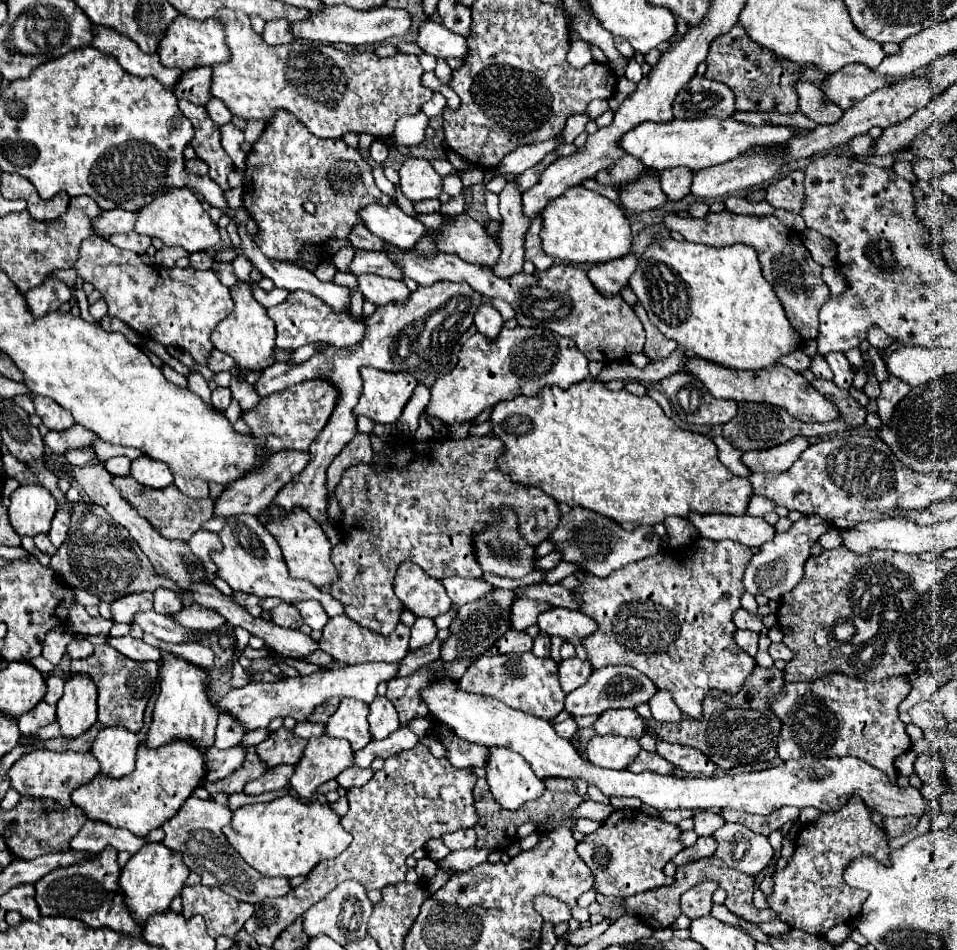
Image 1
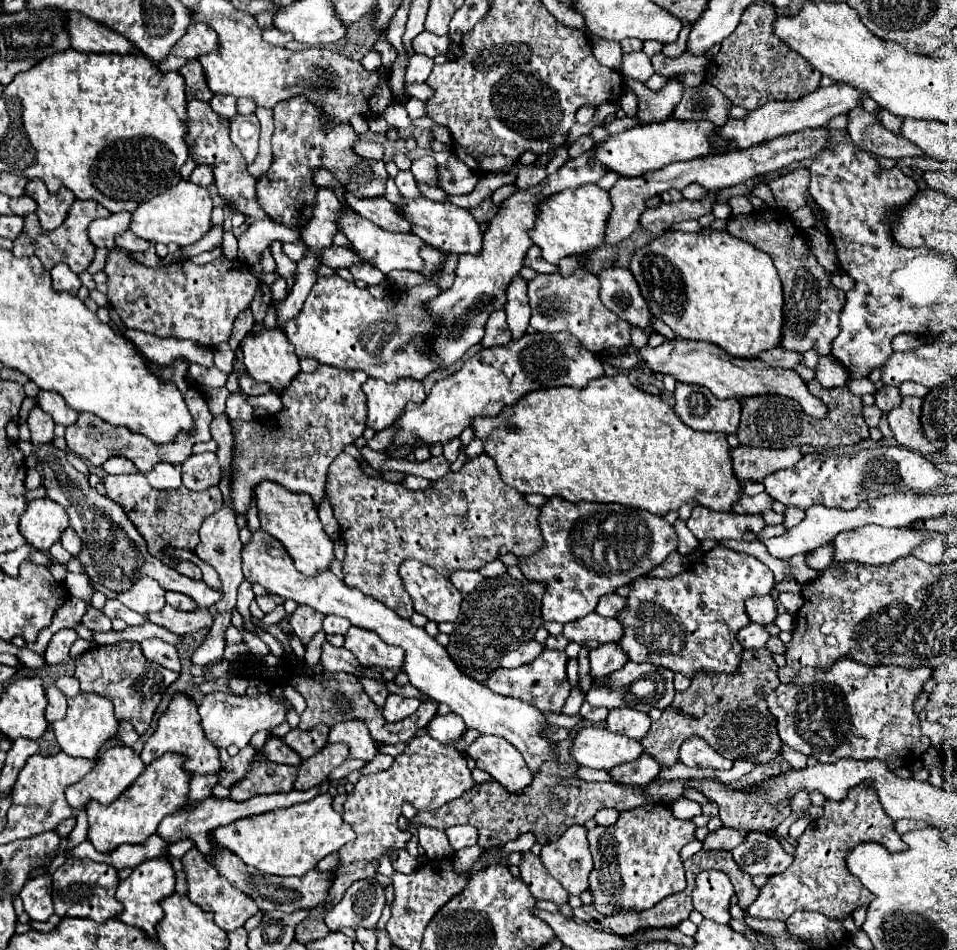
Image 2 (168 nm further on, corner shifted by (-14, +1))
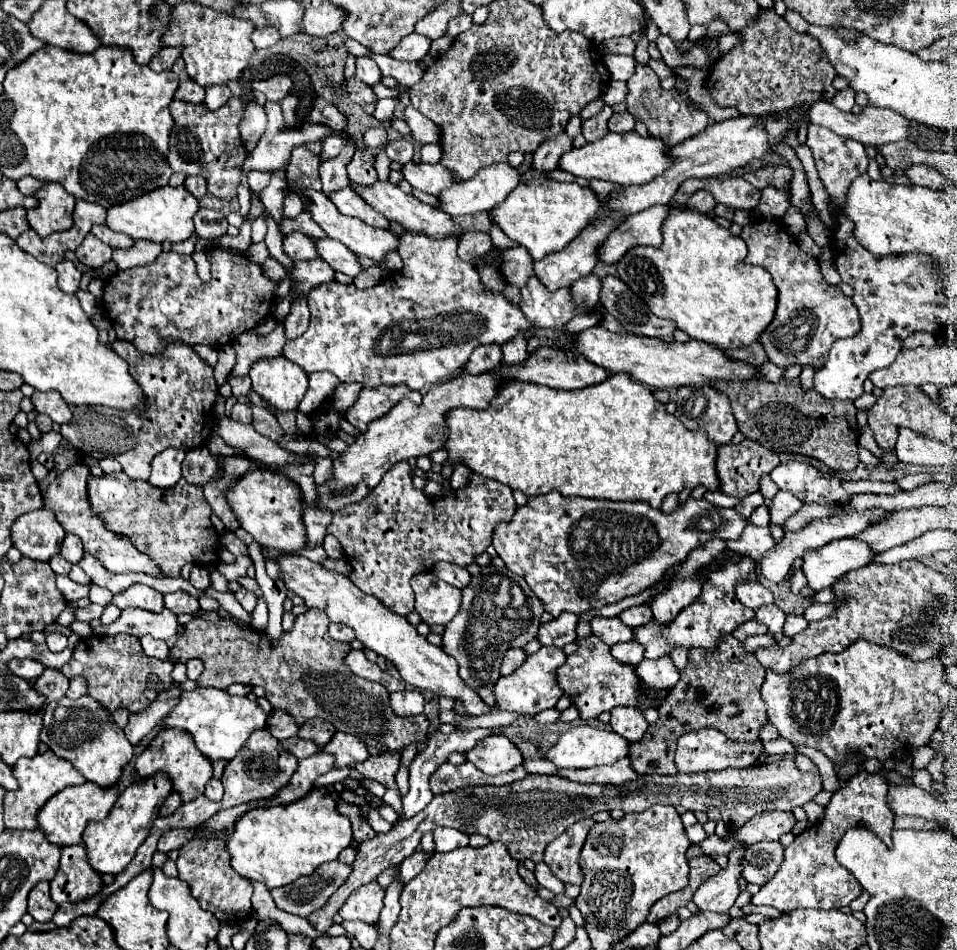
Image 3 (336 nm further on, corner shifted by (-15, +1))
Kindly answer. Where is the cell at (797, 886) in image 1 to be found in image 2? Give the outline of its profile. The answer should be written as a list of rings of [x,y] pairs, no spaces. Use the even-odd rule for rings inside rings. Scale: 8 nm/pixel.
[[[864,784],[850,788],[848,796],[842,802],[826,802],[824,816],[812,820],[802,838],[798,838],[794,862],[790,864],[790,868],[782,874],[772,876],[760,890],[756,902],[746,912],[754,918],[786,920],[794,912],[806,910],[820,912],[842,922],[854,910],[866,908],[874,900],[874,894],[870,894],[870,890],[866,890],[862,882],[856,882],[856,878],[846,868],[846,854],[860,842],[878,842],[892,852],[906,850],[906,844],[894,830],[894,820],[880,806],[876,790]]]

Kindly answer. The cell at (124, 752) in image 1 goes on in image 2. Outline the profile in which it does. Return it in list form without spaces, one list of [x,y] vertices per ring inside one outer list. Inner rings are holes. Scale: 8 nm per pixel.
[[[114,746],[114,748],[110,748],[110,750],[106,750],[102,754],[102,758],[98,760],[96,768],[86,778],[82,778],[80,782],[76,782],[74,786],[70,786],[66,790],[66,800],[76,810],[76,814],[90,800],[98,800],[102,804],[110,804],[114,798],[118,798],[144,772],[144,768],[146,768],[146,764],[142,762],[140,754],[134,748],[130,748],[130,746]]]

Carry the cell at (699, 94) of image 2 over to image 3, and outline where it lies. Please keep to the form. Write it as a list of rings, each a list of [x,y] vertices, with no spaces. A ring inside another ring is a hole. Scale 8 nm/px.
[[[637,64],[637,70],[633,74],[631,80],[627,80],[627,86],[629,86],[629,94],[625,98],[627,102],[627,110],[637,118],[641,120],[647,130],[649,130],[649,136],[653,138],[663,138],[663,142],[667,142],[667,148],[687,140],[689,136],[695,136],[699,132],[705,130],[705,126],[709,124],[709,118],[705,112],[697,110],[691,106],[689,98],[685,94],[681,94],[679,90],[671,90],[671,92],[665,92],[661,86],[659,86],[659,78],[657,74],[649,68],[649,66],[643,66],[643,64]]]

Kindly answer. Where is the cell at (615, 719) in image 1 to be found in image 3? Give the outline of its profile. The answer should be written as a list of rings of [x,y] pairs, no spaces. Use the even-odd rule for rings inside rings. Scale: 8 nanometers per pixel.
[[[623,706],[611,710],[611,722],[609,724],[611,724],[613,732],[623,736],[627,742],[639,742],[639,738],[643,738],[643,734],[649,728],[641,710],[623,708]]]

